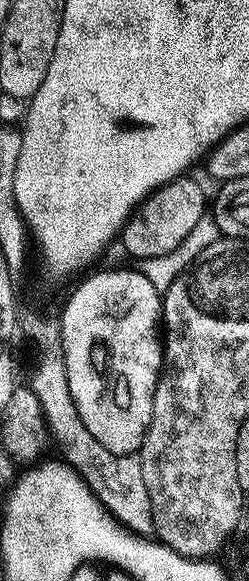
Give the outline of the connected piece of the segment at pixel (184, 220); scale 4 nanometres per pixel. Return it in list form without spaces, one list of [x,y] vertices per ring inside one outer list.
[[[181,175],[174,181],[167,181],[133,209],[122,230],[124,249],[130,256],[136,257],[137,262],[154,259],[154,255],[167,255],[169,251],[174,251],[174,247],[178,247],[178,243],[182,243],[182,239],[186,239],[186,235],[190,235],[190,231],[198,224],[198,219],[202,219],[205,215],[206,201],[204,205],[203,187],[192,178],[192,175]]]

